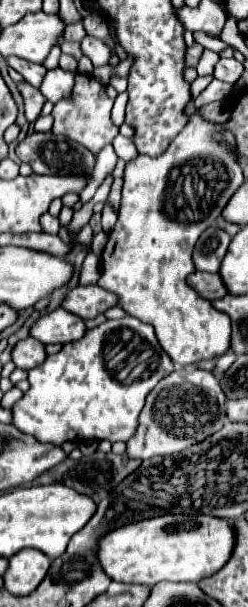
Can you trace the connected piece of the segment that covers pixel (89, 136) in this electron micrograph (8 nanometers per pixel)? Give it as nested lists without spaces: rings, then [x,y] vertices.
[[[77,73],[71,95],[63,97],[53,107],[53,113],[51,113],[53,119],[55,119],[53,133],[67,135],[69,139],[73,139],[73,141],[81,143],[83,147],[91,149],[93,153],[99,153],[119,133],[119,129],[111,121],[111,107],[113,107],[113,99],[109,99],[109,95],[105,93],[105,85],[95,81],[93,75]]]

